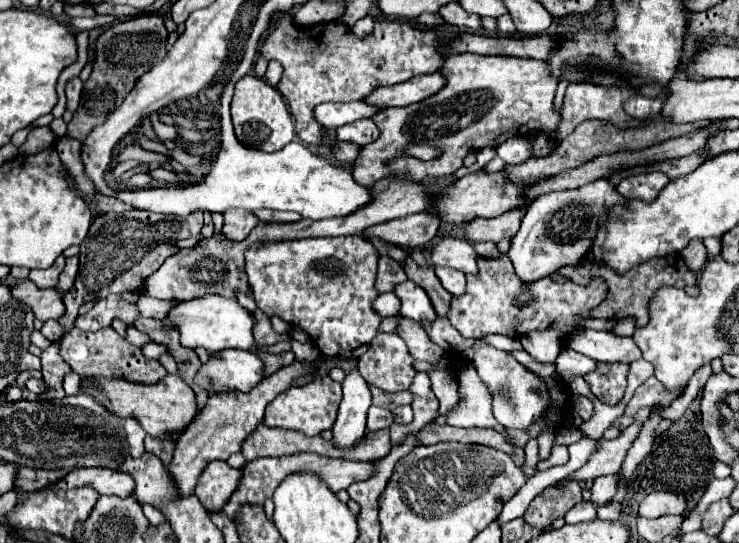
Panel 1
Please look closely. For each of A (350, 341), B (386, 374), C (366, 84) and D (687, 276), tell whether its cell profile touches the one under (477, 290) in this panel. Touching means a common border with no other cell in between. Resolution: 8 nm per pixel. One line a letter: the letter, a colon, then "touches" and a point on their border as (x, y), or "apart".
A: apart
B: apart
C: apart
D: touches (587, 282)

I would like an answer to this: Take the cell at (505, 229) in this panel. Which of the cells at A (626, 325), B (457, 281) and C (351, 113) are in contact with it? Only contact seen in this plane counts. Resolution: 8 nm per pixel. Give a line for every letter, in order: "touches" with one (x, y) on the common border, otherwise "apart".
A: apart
B: apart
C: apart

